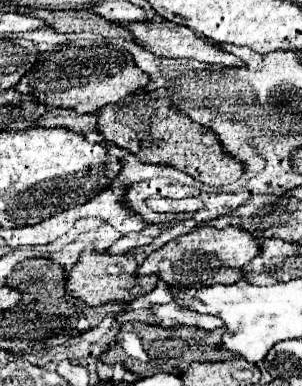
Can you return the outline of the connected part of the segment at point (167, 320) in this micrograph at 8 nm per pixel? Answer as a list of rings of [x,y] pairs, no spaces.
[[[170,302],[170,304],[164,304],[164,306],[154,304],[154,306],[150,306],[148,312],[154,316],[158,326],[162,326],[162,328],[188,324],[188,326],[198,326],[198,328],[204,328],[204,330],[214,330],[214,328],[224,326],[224,322],[220,318],[214,318],[214,316],[208,316],[208,314],[198,314],[194,310],[178,306],[176,302]]]

